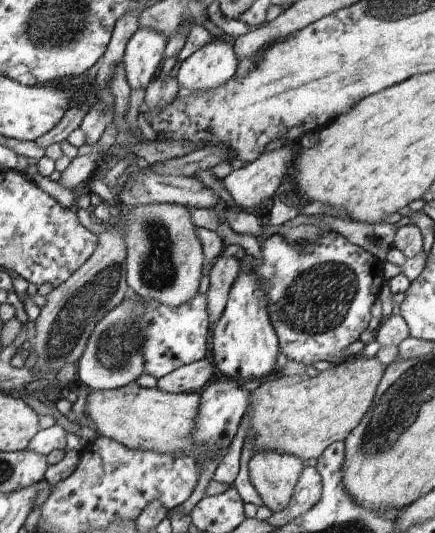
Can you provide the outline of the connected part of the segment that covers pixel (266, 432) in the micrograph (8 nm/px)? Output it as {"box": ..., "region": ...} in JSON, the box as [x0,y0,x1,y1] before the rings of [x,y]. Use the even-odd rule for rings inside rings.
{"box":[247,356,387,459],"region":[[[353,356],[347,361],[320,371],[317,376],[304,375],[283,376],[273,381],[262,381],[260,387],[252,391],[251,403],[248,405],[250,428],[247,433],[254,435],[253,451],[258,449],[278,449],[292,453],[300,459],[314,459],[323,455],[335,442],[344,441],[352,432],[368,409],[372,407],[374,394],[387,367],[376,357]]]}

